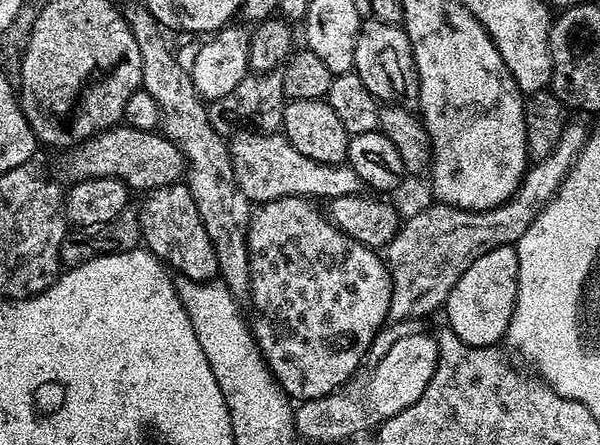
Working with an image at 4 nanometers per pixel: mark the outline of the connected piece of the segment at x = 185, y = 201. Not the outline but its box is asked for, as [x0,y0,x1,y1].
[139,184,218,281]

